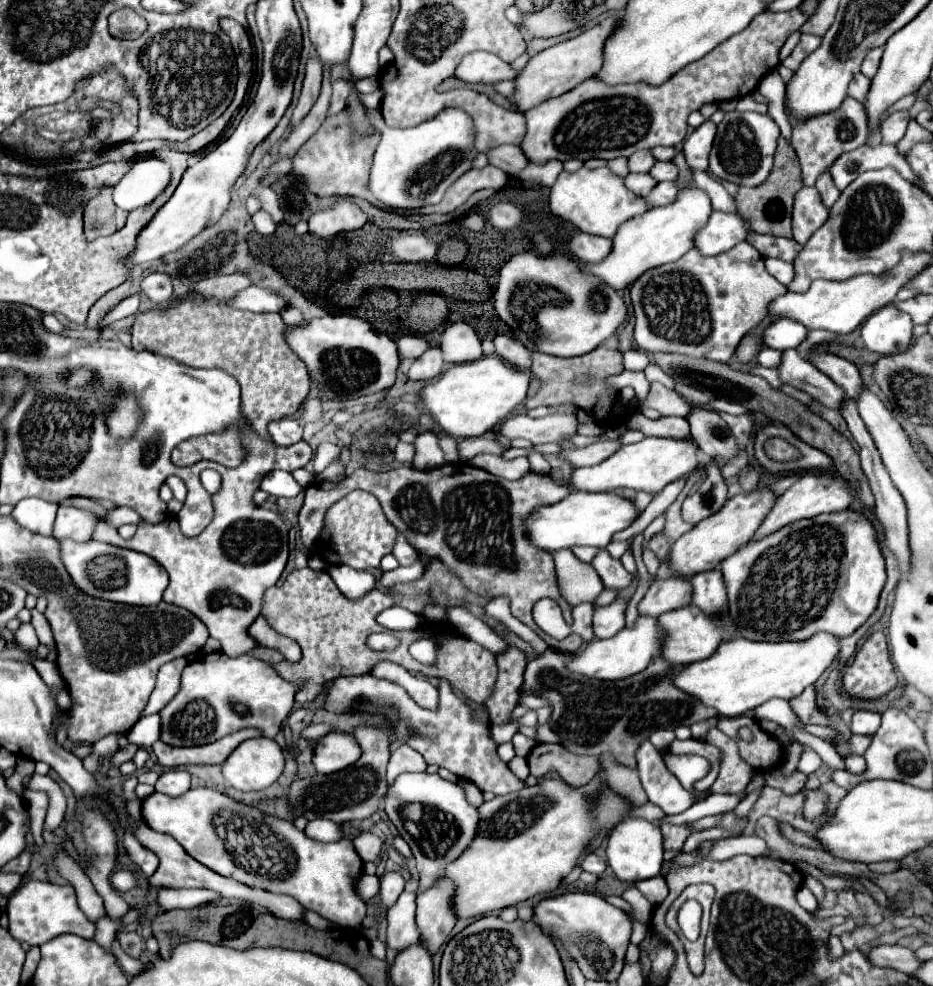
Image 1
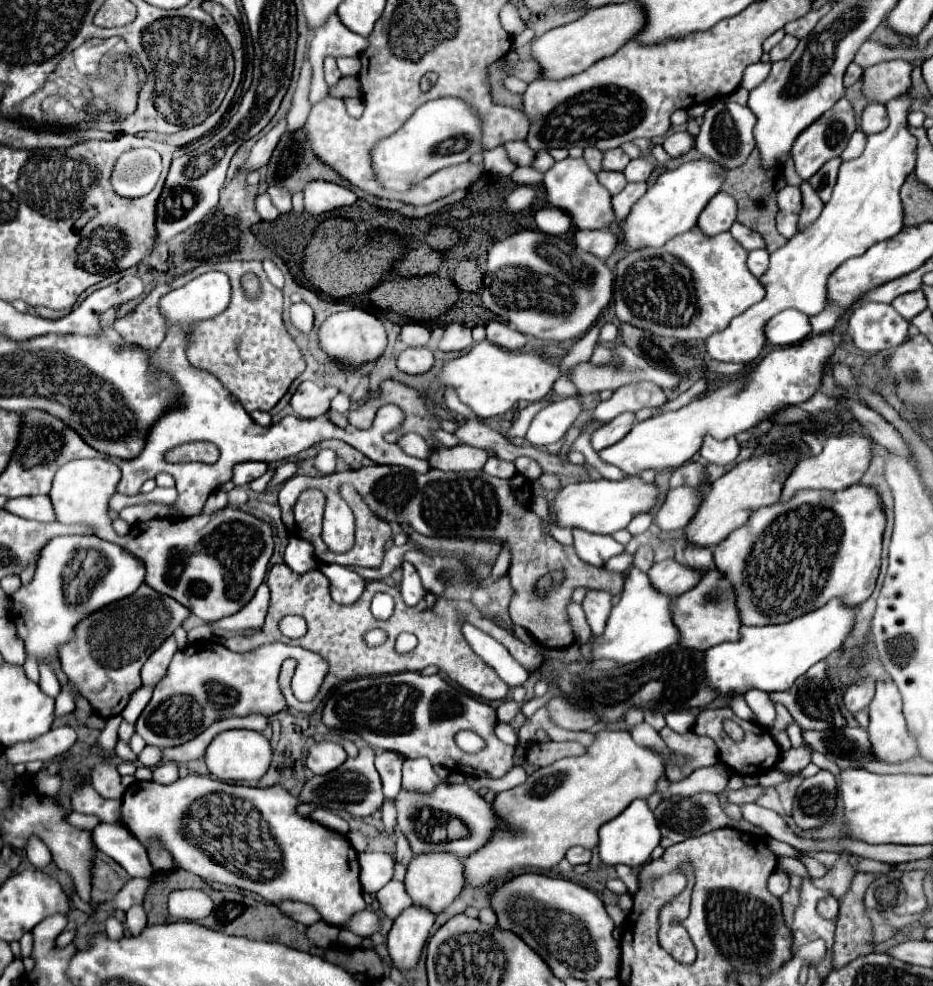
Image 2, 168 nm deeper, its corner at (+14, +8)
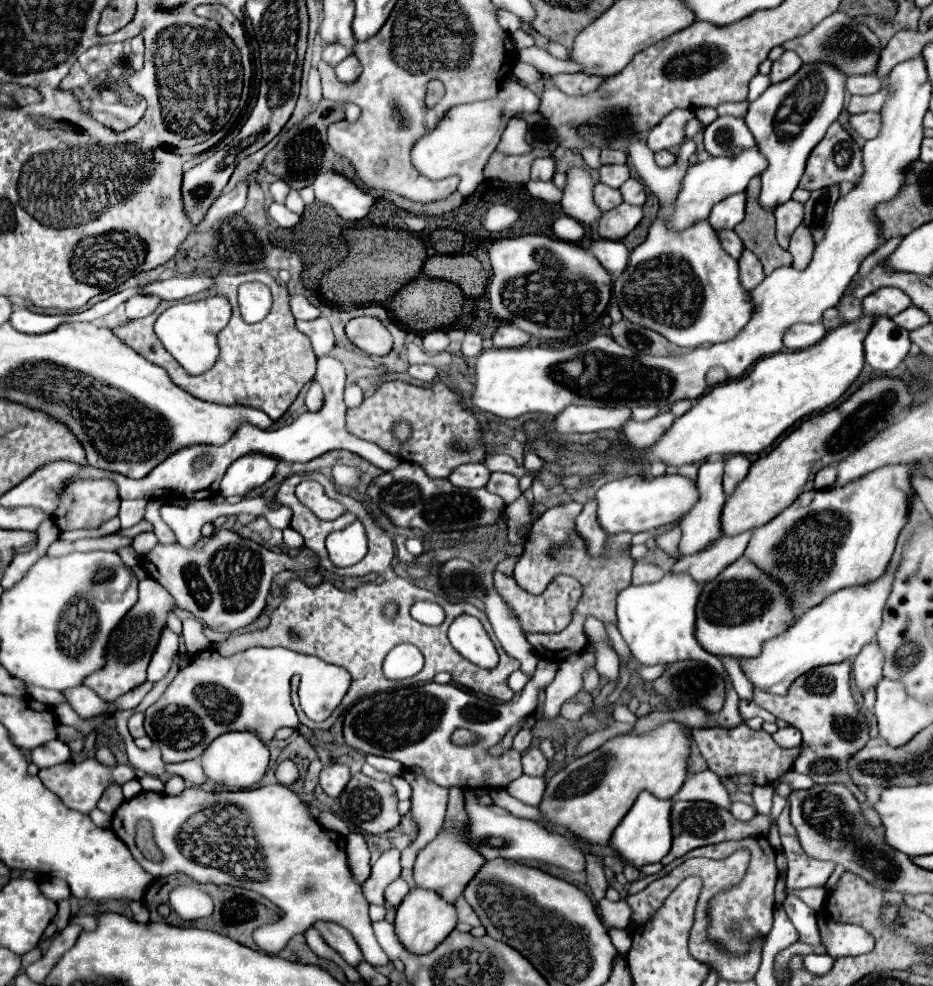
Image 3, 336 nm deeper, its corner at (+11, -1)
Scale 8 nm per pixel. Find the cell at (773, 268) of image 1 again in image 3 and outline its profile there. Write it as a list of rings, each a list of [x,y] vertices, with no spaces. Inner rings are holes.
[[[745,250],[743,256],[739,258],[739,270],[741,270],[741,284],[745,290],[753,290],[755,286],[759,286],[765,278],[763,272],[763,264],[757,260],[757,256],[753,256],[753,252]]]

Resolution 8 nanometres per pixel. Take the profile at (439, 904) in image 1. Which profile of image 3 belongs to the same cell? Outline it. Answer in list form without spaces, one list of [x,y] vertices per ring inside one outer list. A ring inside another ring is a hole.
[[[449,788],[449,808],[445,816],[445,826],[437,834],[433,842],[429,842],[415,860],[413,866],[413,878],[417,888],[427,888],[433,892],[439,892],[443,900],[453,904],[465,890],[465,886],[473,880],[473,876],[479,872],[479,868],[485,864],[485,858],[479,852],[473,852],[469,844],[465,844],[465,812],[461,808],[463,802],[463,790],[461,788]],[[423,866],[429,866],[429,870],[423,870]]]

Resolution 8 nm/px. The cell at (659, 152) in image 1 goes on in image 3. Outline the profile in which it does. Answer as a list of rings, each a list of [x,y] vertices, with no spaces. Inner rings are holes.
[[[603,150],[601,152],[601,162],[603,164],[621,164],[621,162],[627,162],[627,154],[621,152],[621,150]]]

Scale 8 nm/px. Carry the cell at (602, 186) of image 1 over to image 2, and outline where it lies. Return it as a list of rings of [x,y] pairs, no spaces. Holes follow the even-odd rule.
[[[566,157],[554,163],[554,167],[544,173],[544,187],[546,187],[546,197],[550,205],[570,213],[578,229],[608,229],[608,225],[616,221],[612,203],[610,203],[612,199],[610,193],[598,183],[596,173],[586,165],[582,157],[580,159]]]

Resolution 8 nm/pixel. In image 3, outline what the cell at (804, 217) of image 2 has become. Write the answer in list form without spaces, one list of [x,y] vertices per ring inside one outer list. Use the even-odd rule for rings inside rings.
[[[801,224],[793,236],[791,236],[791,244],[789,244],[789,252],[793,256],[793,264],[795,268],[803,270],[809,260],[811,260],[811,254],[813,254],[813,248],[815,248],[815,242],[813,242],[813,234],[811,234],[811,228]]]

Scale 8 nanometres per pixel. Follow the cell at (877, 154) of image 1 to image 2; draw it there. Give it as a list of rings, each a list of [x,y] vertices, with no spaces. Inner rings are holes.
[[[836,157],[832,161],[828,161],[816,175],[810,177],[810,185],[814,187],[814,191],[818,191],[820,199],[824,203],[830,201],[830,195],[832,195],[832,189],[834,189],[834,183],[836,183],[836,175],[838,175],[838,167],[840,167],[842,159]]]

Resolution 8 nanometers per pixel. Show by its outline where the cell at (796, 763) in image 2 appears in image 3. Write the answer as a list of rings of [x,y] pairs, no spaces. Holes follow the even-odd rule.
[[[847,660],[841,664],[813,668],[809,674],[799,676],[789,688],[787,696],[773,696],[755,690],[755,704],[801,730],[803,742],[793,770],[811,776],[817,784],[851,782],[849,774],[845,772],[845,760],[853,752],[861,750],[869,740],[865,716],[859,712],[859,706],[849,688],[849,674],[851,662]]]

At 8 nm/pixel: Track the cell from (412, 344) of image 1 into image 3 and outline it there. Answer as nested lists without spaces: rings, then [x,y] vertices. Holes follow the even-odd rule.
[[[429,332],[423,336],[423,350],[425,352],[431,352],[431,354],[437,354],[437,352],[443,352],[445,348],[449,346],[449,338],[445,336],[445,332]]]

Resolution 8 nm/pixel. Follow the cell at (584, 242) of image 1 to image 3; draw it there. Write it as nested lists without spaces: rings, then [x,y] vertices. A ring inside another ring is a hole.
[[[595,240],[589,248],[595,258],[603,264],[603,268],[611,274],[623,272],[627,266],[627,258],[629,258],[629,250],[625,248],[623,242],[619,240]]]

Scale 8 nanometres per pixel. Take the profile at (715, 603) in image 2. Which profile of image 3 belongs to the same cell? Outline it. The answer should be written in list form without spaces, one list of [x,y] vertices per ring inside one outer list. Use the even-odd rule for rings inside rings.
[[[735,560],[727,566],[713,582],[703,586],[703,592],[697,602],[697,624],[695,638],[703,650],[715,656],[733,656],[733,658],[749,658],[761,652],[761,644],[773,636],[779,636],[789,626],[789,600],[777,592],[777,584],[769,584],[769,576],[757,572],[749,560]]]

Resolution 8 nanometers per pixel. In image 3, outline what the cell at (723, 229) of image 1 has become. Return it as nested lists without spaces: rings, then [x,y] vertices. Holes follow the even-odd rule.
[[[739,192],[737,196],[729,196],[713,208],[709,214],[709,224],[715,230],[733,230],[745,218],[745,194]]]

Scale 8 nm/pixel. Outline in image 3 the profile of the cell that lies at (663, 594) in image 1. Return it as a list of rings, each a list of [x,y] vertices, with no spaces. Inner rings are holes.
[[[749,532],[731,538],[721,536],[717,544],[713,544],[713,548],[707,548],[705,552],[697,552],[697,556],[685,556],[685,560],[677,560],[671,572],[673,574],[685,572],[697,584],[711,582],[721,574],[721,570],[725,570],[729,564],[741,558],[741,552],[745,550],[747,542],[749,542]]]

